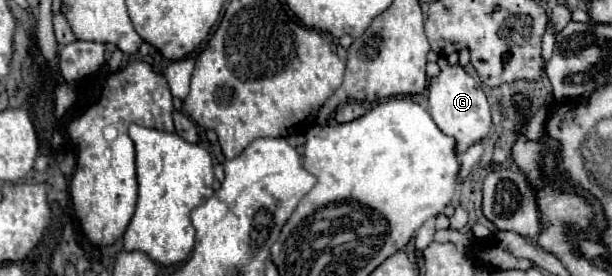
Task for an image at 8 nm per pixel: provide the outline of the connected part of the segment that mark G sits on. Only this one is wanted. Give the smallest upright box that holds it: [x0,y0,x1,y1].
[427,57,491,153]

